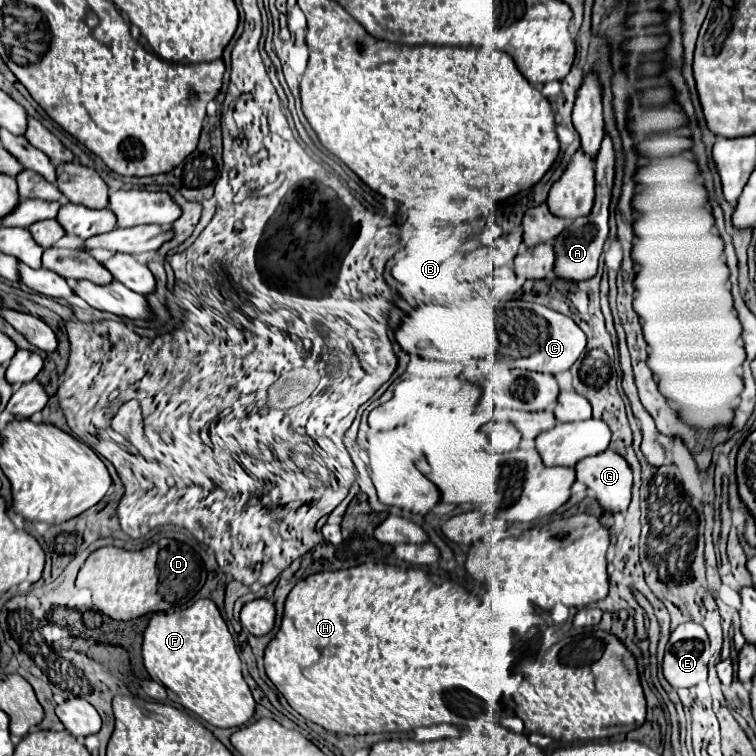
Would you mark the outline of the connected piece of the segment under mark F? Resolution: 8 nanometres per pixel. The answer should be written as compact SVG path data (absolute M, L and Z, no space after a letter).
M200 599L190 607L154 613L144 631L142 663L150 679L172 691L174 703L214 727L240 727L254 715L256 703L242 677L242 661L234 639L210 599Z

